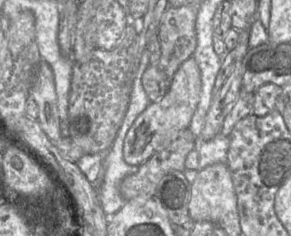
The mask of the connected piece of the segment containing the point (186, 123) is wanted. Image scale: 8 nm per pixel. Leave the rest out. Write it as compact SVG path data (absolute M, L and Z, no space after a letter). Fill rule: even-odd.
M194 58L183 62L173 76L167 93L158 101L151 102L135 119L123 144L123 158L129 165L139 166L153 154L165 149L179 133L189 128L201 95L201 73Z

